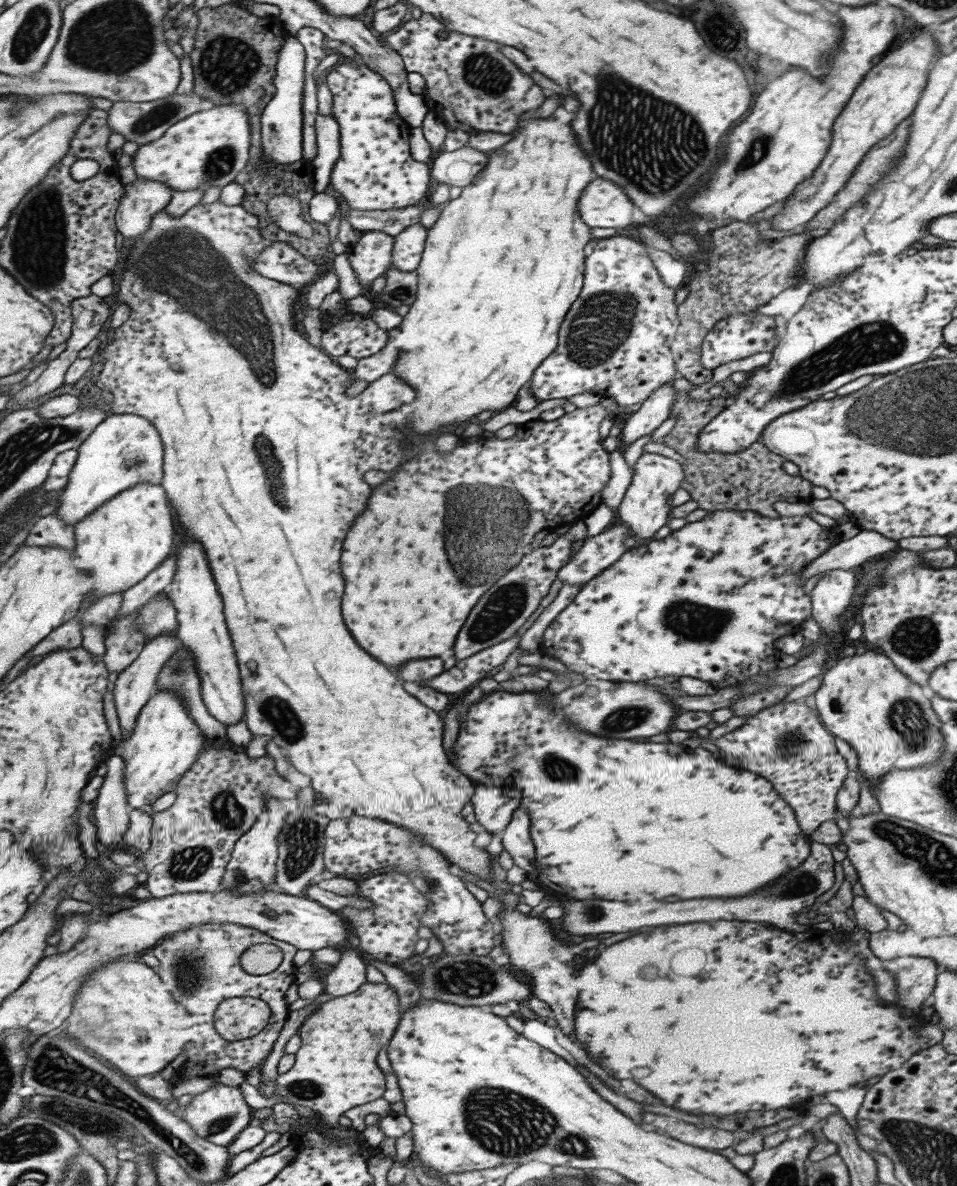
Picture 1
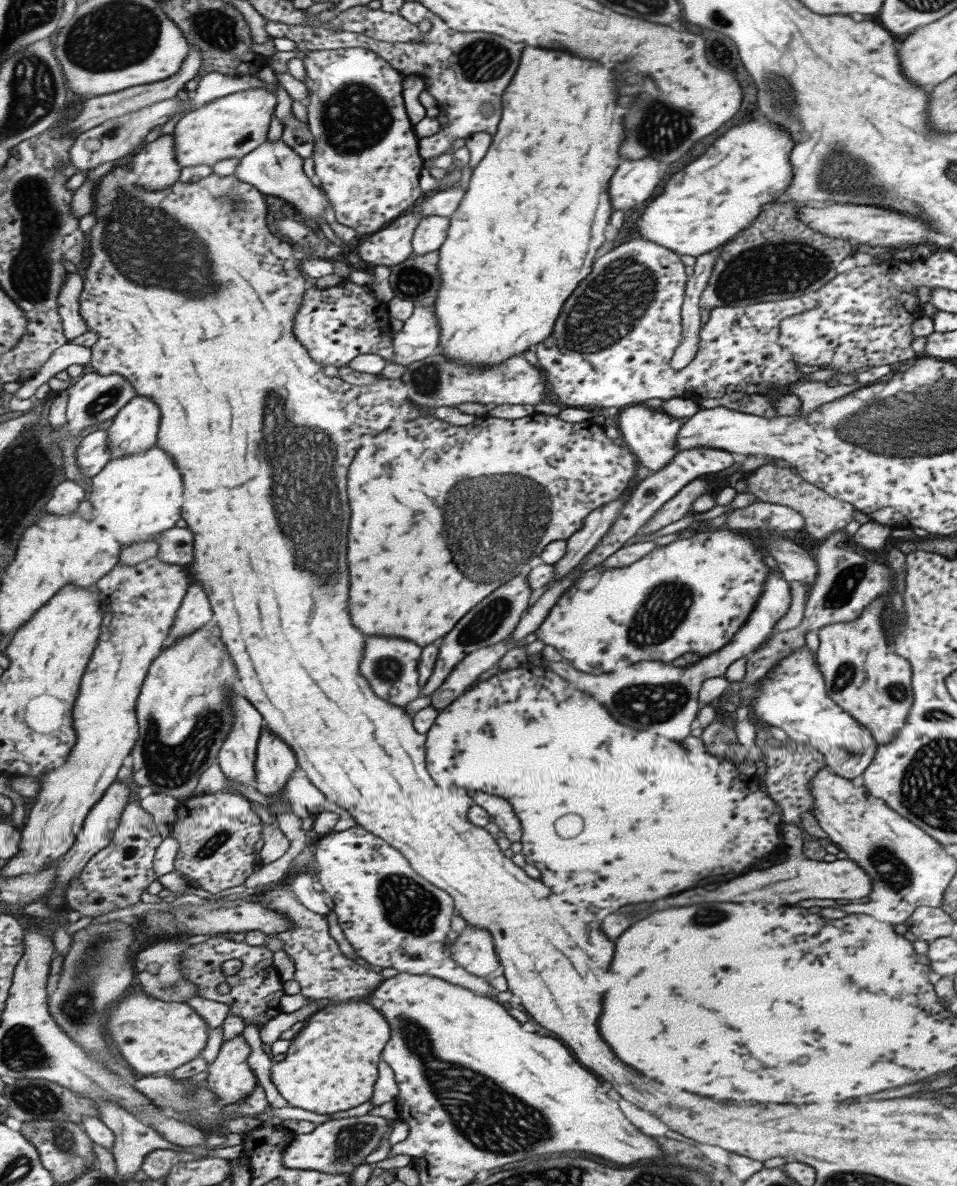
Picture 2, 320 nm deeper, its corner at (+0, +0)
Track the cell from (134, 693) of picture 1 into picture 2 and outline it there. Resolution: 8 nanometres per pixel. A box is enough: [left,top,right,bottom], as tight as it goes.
[161,582,214,652]

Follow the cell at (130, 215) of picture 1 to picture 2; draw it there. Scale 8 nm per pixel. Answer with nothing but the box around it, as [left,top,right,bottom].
[130,132,182,191]

